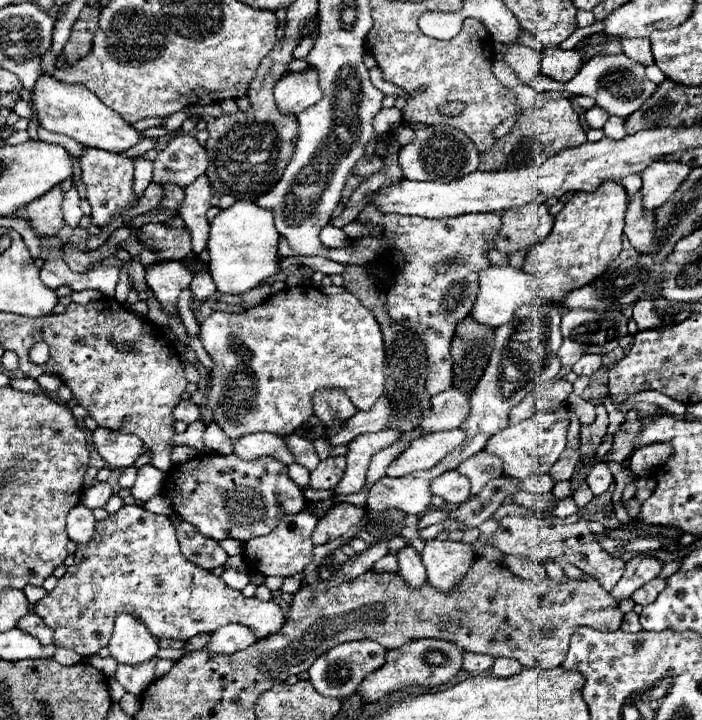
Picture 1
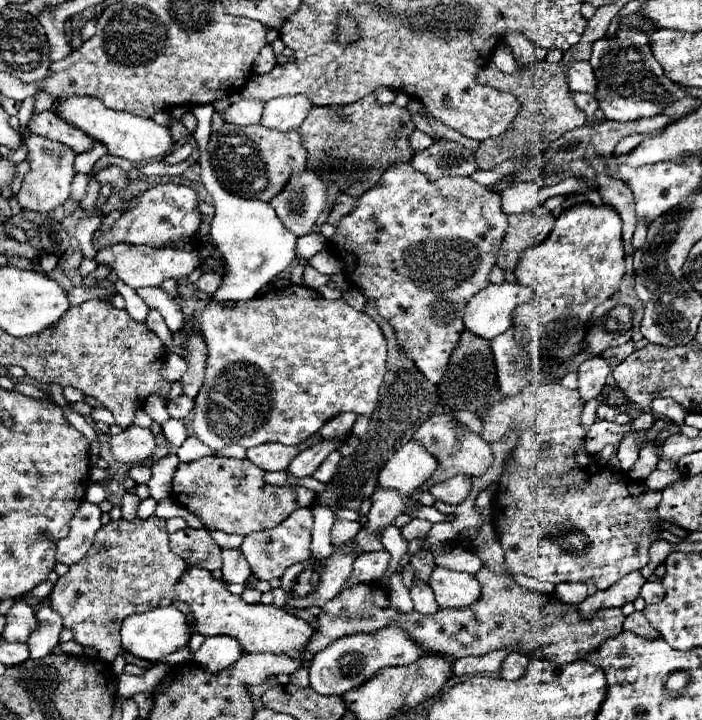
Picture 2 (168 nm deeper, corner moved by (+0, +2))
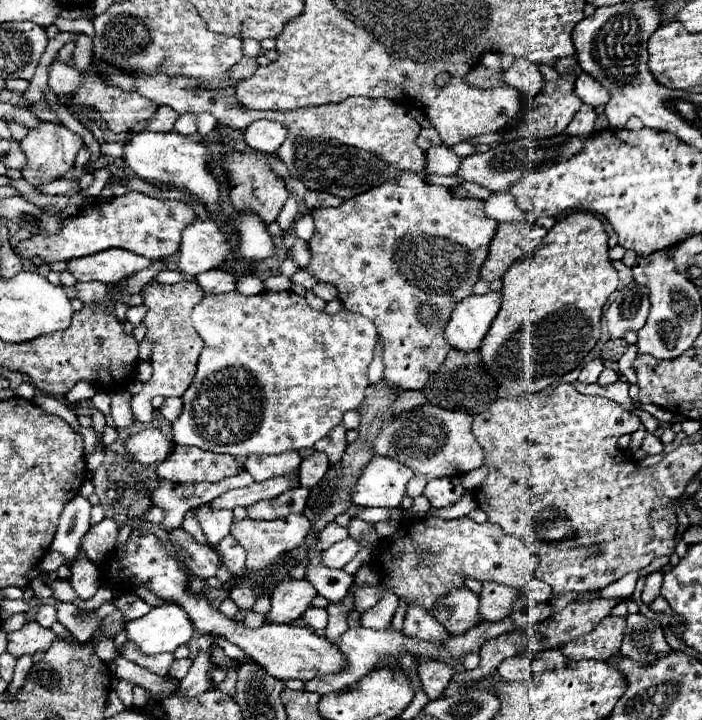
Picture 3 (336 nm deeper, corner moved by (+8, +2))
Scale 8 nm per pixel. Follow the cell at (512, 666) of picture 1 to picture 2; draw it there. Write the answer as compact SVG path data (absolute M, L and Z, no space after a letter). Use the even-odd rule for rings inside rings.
M514 652L514 654L510 654L510 656L502 662L500 676L506 678L506 680L518 680L518 678L522 678L522 674L526 672L526 666L528 666L528 656Z

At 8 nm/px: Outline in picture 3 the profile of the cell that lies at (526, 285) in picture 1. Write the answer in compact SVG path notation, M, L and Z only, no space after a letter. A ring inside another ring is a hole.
M502 292L468 296L458 302L446 326L446 340L458 350L478 350L502 304Z

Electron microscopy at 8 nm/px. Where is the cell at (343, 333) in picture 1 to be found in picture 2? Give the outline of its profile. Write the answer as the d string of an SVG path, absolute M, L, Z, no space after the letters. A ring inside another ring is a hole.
M286 286L286 288L268 290L266 294L256 296L248 302L236 302L234 306L222 306L220 302L212 300L202 310L198 322L200 322L200 332L204 336L206 344L208 344L208 362L206 362L204 384L202 384L198 396L194 398L196 406L194 406L192 422L190 422L190 432L214 452L220 452L224 446L230 446L230 444L240 444L244 448L260 446L260 444L266 444L266 442L280 442L280 444L288 444L288 446L298 446L300 442L308 440L314 432L318 432L334 416L344 414L344 412L372 414L376 404L378 404L378 390L382 386L382 378L384 378L384 370L386 370L384 368L386 366L384 334L382 334L380 326L366 312L354 310L342 298L340 300L326 300L312 288Z

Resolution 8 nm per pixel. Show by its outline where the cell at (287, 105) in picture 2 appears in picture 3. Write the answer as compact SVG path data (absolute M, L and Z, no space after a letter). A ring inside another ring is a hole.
M266 118L256 120L246 128L246 144L266 154L274 154L286 136L288 136L288 128L284 124Z

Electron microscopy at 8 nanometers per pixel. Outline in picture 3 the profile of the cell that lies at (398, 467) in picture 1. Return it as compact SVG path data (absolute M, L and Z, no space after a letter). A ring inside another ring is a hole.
M372 458L352 490L352 502L358 506L398 508L406 496L406 484L414 478L412 470L392 458Z

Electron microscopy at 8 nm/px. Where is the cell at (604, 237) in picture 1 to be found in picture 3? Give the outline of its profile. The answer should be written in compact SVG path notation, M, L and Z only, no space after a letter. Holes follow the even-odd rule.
M590 212L560 218L532 254L506 270L502 282L502 308L480 346L480 356L506 394L534 394L576 368L600 338L602 308L618 286L602 220Z

